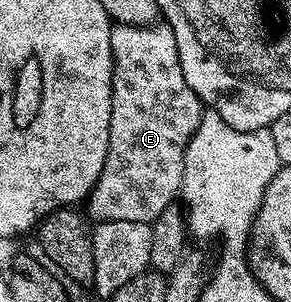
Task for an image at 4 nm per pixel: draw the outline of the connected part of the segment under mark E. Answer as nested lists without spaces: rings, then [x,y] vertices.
[[[112,25],[113,44],[113,96],[111,97],[111,143],[97,184],[85,199],[86,213],[95,217],[96,223],[109,220],[133,220],[154,223],[167,210],[183,184],[183,152],[193,131],[199,127],[205,113],[203,101],[189,88],[181,72],[177,40],[170,26]]]

